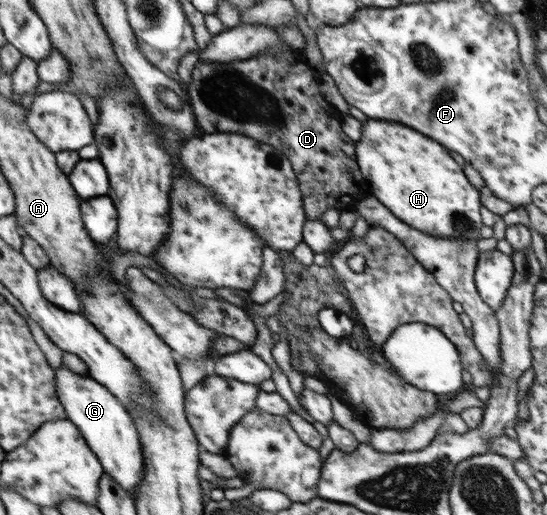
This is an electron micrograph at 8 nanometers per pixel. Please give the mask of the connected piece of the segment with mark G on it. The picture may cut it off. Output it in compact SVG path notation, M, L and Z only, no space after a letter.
M62 367L56 370L56 393L68 419L80 430L103 471L129 495L136 494L136 488L143 479L143 450L138 428L126 408L105 386L90 376L79 376Z

